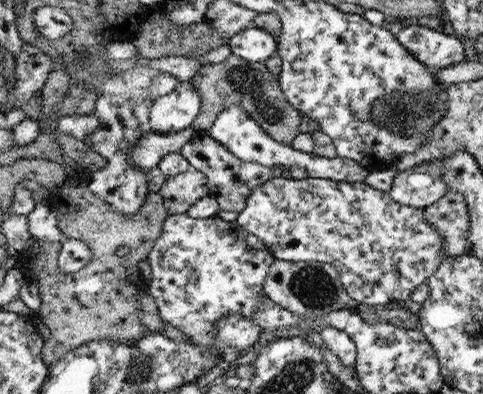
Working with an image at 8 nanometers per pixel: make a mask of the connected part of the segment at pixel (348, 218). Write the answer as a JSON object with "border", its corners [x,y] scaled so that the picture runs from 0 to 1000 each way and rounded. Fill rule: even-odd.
{"border":[[[594,442],[584,449],[565,452],[528,477],[511,503],[511,523],[497,538],[489,558],[493,571],[499,571],[518,599],[528,596],[538,602],[549,619],[563,632],[567,650],[584,662],[607,668],[629,668],[636,662],[652,668],[687,670],[700,698],[704,701],[712,734],[723,744],[723,751],[737,761],[739,772],[793,772],[810,779],[824,761],[839,761],[853,749],[853,741],[870,726],[872,718],[884,711],[909,685],[909,675],[928,655],[925,640],[919,640],[919,599],[911,596],[911,586],[888,566],[876,528],[855,528],[847,520],[834,520],[826,510],[816,510],[812,495],[801,485],[772,477],[756,462],[710,464],[685,454],[652,454],[629,452],[627,457],[611,457]]]}

